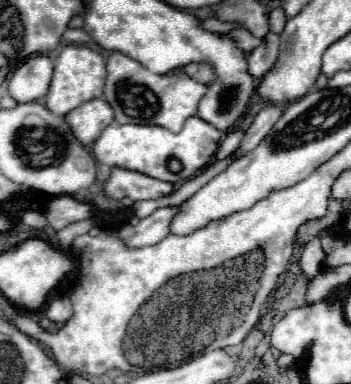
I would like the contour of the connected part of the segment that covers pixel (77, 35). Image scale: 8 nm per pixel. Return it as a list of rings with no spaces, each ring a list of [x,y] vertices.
[[[67,29],[63,33],[63,39],[67,43],[87,43],[89,41],[89,35],[83,29]]]

